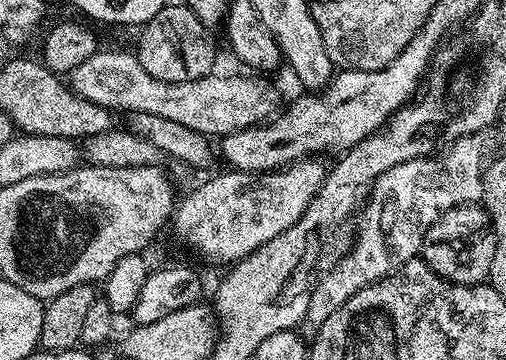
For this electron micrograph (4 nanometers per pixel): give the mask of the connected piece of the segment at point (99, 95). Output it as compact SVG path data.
M97 49L94 57L82 61L82 65L78 65L78 69L72 71L70 87L86 101L94 101L94 105L102 105L113 113L119 113L119 111L154 113L158 117L166 117L166 121L178 121L178 125L186 125L186 129L194 129L203 135L223 137L247 127L256 127L277 114L275 89L264 80L267 78L252 78L256 79L247 79L244 75L213 73L194 81L158 81L158 77L142 69L138 57L131 50L104 51L104 49Z

